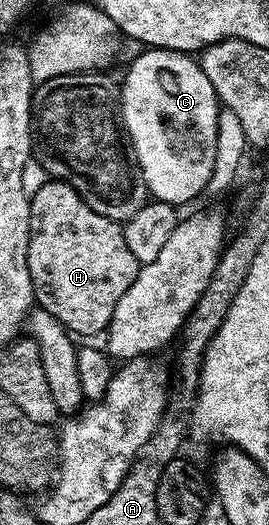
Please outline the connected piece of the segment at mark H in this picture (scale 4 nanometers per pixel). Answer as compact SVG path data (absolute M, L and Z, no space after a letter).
M49 180L35 195L30 196L30 239L28 240L28 272L32 272L32 288L35 303L48 311L71 335L98 334L109 327L112 312L120 304L120 296L132 288L140 264L124 240L119 223L108 216L100 216L68 183Z

